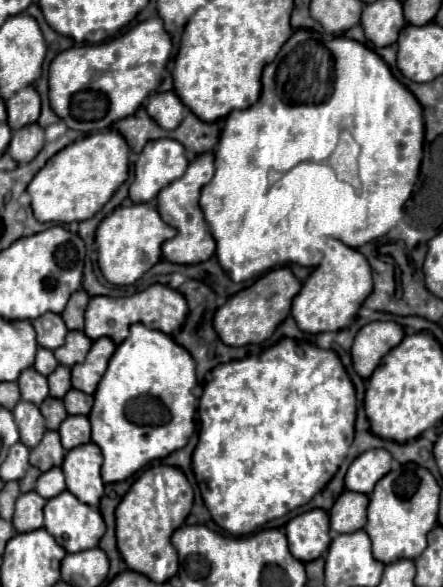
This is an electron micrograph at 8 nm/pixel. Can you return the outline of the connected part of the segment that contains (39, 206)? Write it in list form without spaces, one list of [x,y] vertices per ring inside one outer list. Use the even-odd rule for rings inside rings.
[[[99,132],[59,150],[29,182],[31,208],[39,222],[69,224],[91,218],[129,176],[129,146],[117,132]]]

